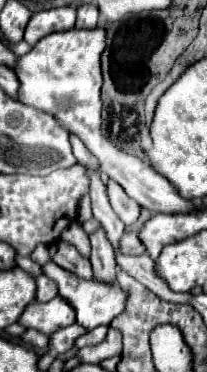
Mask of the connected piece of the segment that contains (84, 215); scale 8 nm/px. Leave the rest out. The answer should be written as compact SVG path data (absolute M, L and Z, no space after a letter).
M86 194L82 200L80 200L80 208L78 208L78 222L84 224L86 220L92 218L92 206L90 206L90 196Z

